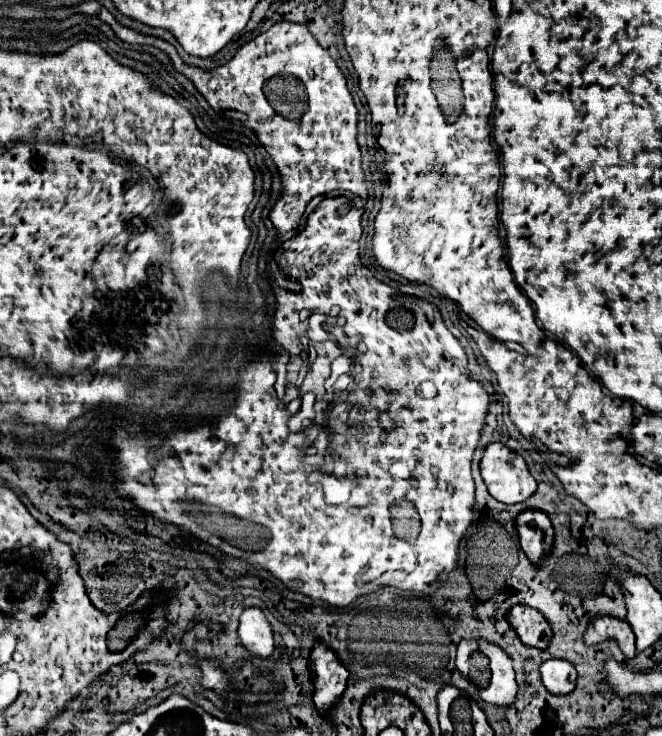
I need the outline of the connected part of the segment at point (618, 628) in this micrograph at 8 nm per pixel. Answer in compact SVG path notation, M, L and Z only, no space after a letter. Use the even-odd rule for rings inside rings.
M599 614L593 616L587 630L585 630L585 644L597 644L605 642L609 638L615 638L627 658L635 656L635 634L629 626L629 622L619 620L609 614Z

